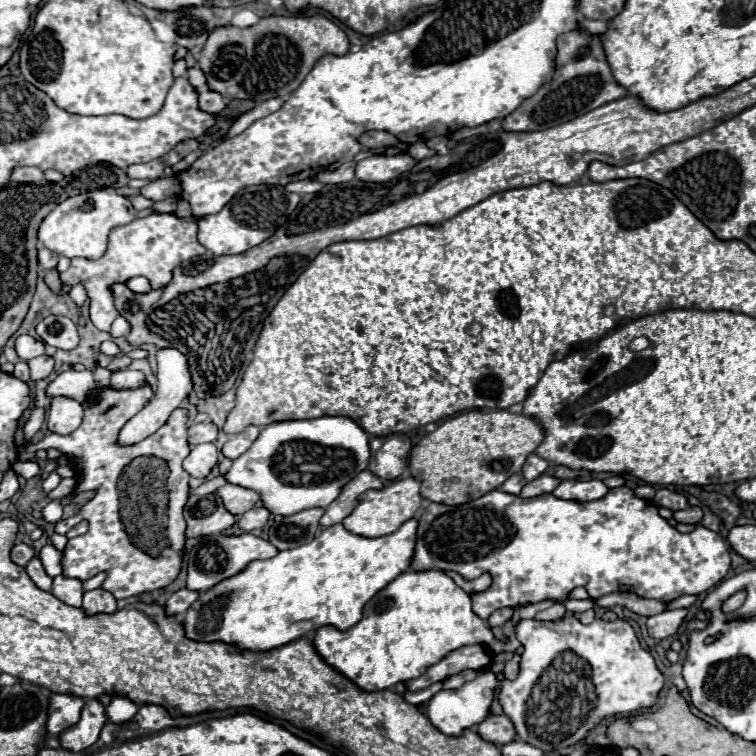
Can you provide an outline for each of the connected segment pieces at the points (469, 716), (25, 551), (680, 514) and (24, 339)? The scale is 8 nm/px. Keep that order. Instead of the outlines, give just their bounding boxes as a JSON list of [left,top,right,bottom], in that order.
[[426,671,498,737],[12,543,36,567],[674,507,702,525],[16,335,44,361]]

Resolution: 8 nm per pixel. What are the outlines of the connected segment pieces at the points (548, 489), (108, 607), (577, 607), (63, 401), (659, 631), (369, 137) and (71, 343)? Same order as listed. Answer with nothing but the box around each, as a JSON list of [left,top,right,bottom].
[[520,473,560,497],[82,589,116,615],[564,599,594,615],[46,397,84,435],[646,609,688,639],[360,131,398,149],[36,315,78,351]]

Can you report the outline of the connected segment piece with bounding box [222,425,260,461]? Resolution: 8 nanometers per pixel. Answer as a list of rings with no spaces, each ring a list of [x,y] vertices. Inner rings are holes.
[[[250,425],[250,427],[246,427],[242,433],[230,437],[230,439],[226,441],[226,445],[222,447],[224,457],[228,457],[228,459],[232,459],[232,461],[238,459],[244,451],[248,451],[248,447],[256,441],[258,435],[260,435],[260,427]]]

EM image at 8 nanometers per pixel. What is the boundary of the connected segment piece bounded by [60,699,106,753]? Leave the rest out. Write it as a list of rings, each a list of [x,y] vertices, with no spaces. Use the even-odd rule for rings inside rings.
[[[98,699],[86,701],[82,709],[82,717],[76,725],[60,733],[60,745],[70,751],[84,751],[94,745],[100,737],[102,727],[106,725],[106,711]]]

